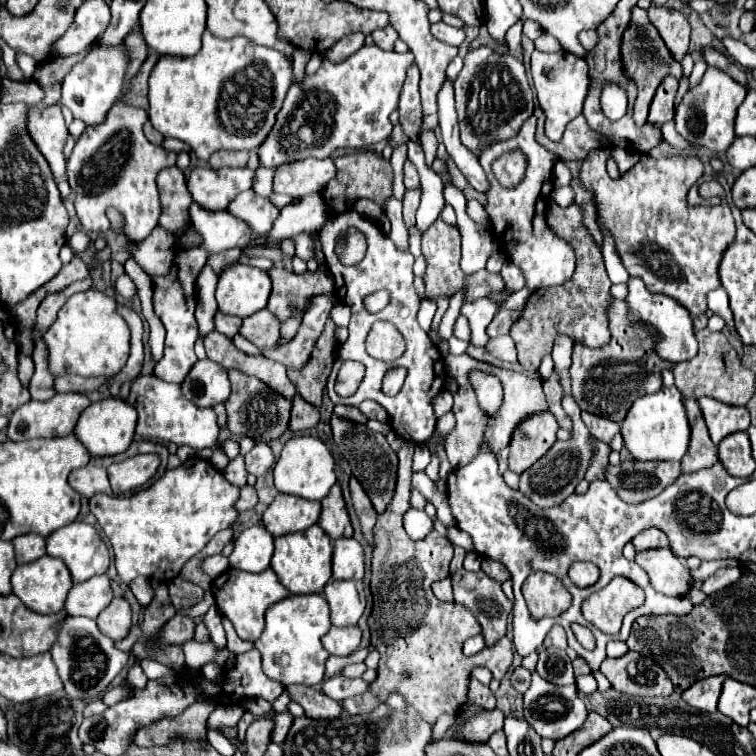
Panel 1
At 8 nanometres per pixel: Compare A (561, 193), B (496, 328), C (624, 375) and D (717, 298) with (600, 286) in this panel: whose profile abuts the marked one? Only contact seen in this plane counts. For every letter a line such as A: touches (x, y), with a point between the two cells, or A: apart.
A: touches (560, 205)
B: touches (515, 321)
C: touches (608, 329)
D: apart

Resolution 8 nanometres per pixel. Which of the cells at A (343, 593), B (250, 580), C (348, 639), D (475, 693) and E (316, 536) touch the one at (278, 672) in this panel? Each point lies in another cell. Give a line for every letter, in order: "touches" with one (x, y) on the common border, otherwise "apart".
A: touches (329, 609)
B: touches (265, 613)
C: touches (322, 644)
D: apart
E: touches (305, 594)

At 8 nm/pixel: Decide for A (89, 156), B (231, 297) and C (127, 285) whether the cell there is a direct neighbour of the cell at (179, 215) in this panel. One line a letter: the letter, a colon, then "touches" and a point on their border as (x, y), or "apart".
A: touches (158, 191)
B: apart
C: apart

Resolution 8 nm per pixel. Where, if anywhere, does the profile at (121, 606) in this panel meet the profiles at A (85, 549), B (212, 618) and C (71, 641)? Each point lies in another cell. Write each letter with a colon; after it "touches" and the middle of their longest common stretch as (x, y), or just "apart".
A: apart
B: apart
C: touches (102, 632)

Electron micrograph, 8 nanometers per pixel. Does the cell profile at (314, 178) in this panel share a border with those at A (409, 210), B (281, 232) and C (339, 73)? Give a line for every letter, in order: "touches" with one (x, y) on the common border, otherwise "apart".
A: apart
B: touches (311, 193)
C: touches (301, 159)

